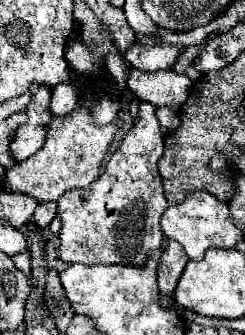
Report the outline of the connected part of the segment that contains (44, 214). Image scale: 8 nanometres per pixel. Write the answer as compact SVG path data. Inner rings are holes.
M38 202L38 208L34 210L34 220L40 228L46 228L50 224L50 220L56 216L56 202Z

